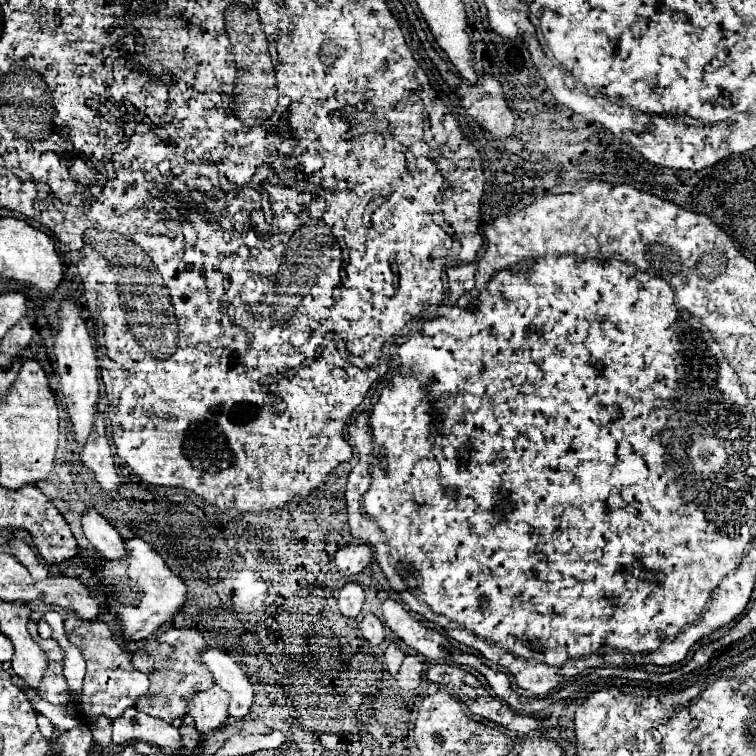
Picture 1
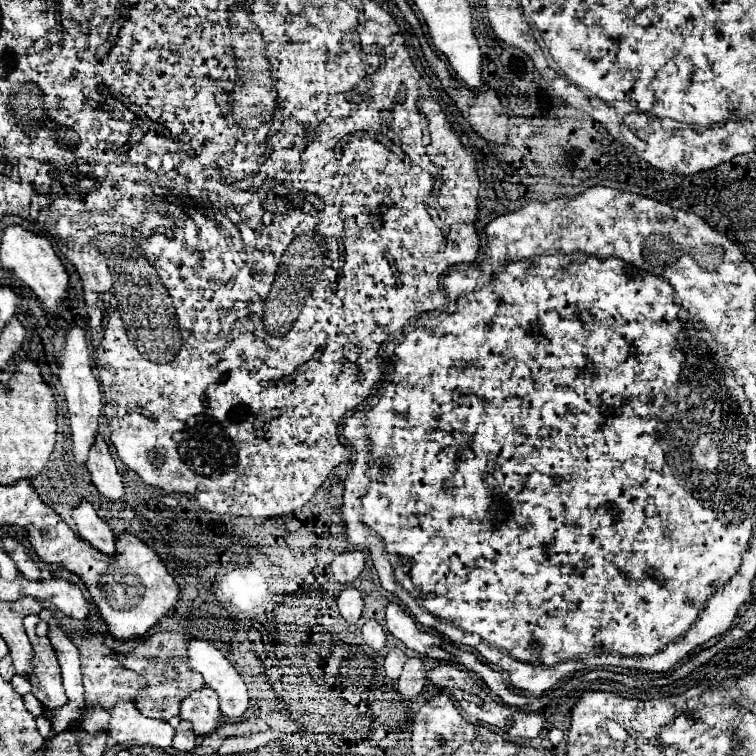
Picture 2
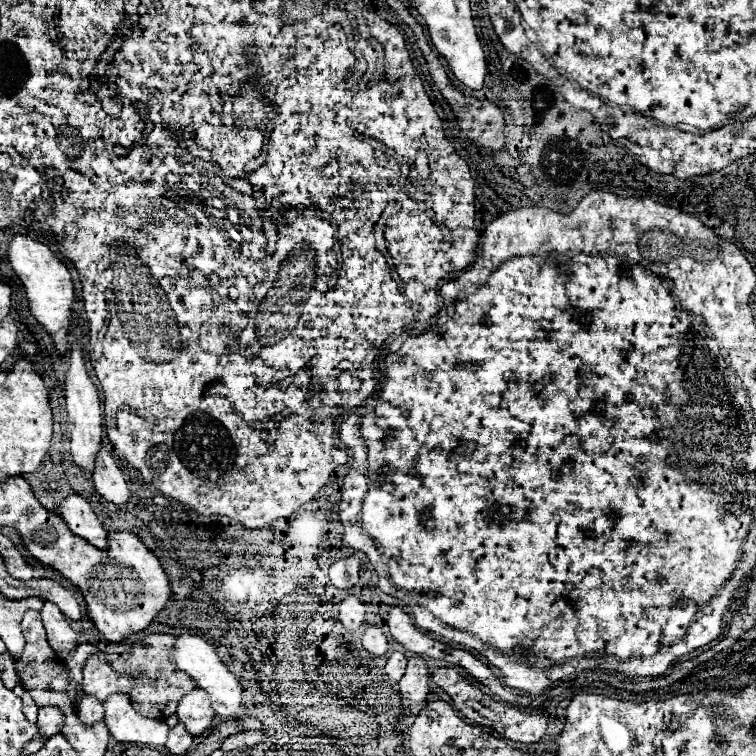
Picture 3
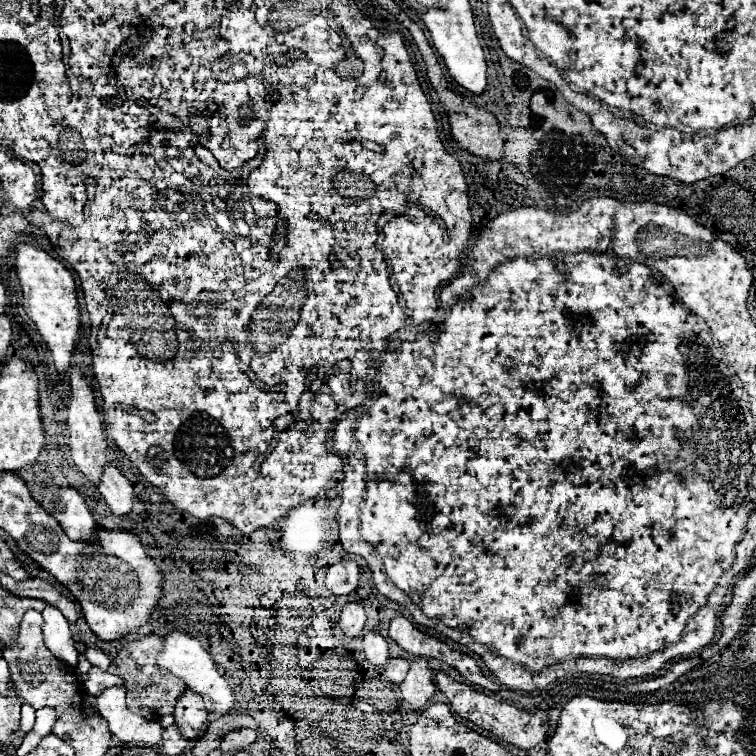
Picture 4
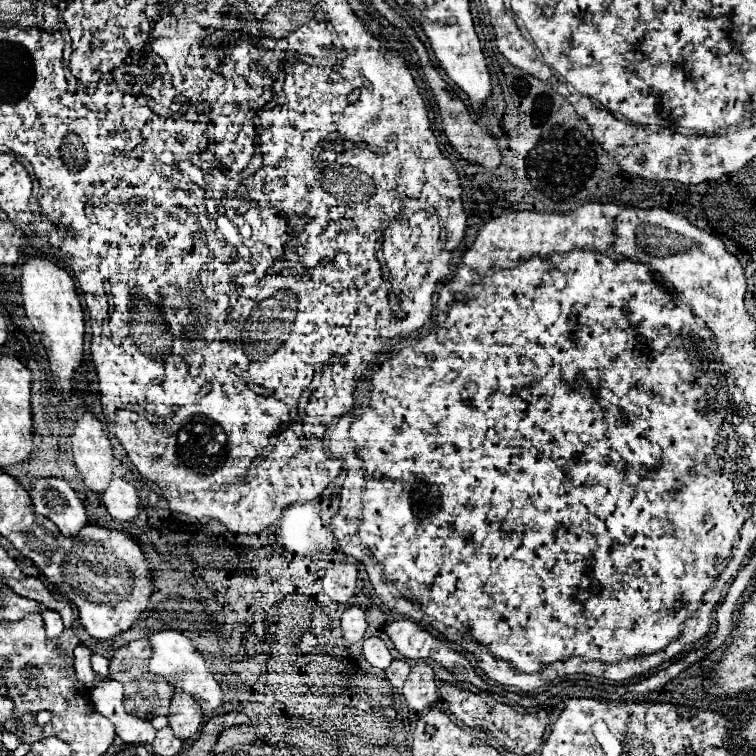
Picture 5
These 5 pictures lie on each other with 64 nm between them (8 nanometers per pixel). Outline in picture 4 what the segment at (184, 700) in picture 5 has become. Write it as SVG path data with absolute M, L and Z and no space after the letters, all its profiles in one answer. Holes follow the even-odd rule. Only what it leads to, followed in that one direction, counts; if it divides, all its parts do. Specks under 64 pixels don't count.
M186 690L184 696L180 696L180 700L176 702L174 720L186 738L196 738L204 732L206 722L208 722L208 714L210 712L204 708L202 696L192 690Z

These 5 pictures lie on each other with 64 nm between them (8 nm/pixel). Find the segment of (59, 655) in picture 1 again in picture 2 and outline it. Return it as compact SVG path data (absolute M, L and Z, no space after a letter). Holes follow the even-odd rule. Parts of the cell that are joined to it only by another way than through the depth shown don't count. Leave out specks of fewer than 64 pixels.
M28 615L24 618L26 634L34 646L34 672L30 678L32 694L46 708L60 708L68 702L64 686L62 686L60 664L50 640L36 636L38 622L40 622L38 615Z

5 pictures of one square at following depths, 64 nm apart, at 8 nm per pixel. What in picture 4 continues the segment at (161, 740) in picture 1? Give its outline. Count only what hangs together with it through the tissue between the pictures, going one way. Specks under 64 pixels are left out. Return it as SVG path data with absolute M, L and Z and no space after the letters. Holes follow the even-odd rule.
M108 688L96 700L100 716L108 720L108 728L118 740L146 746L156 746L160 742L164 728L156 720L146 720L130 712L124 700L124 688Z

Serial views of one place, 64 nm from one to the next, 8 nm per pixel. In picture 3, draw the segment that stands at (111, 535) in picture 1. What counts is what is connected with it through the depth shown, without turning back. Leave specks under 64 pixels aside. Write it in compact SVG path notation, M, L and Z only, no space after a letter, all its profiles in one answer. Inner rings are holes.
M78 494L68 496L58 506L56 514L62 516L62 520L68 524L68 528L76 536L88 540L92 546L96 546L100 550L108 550L108 530L100 524L100 520L96 518L96 514L86 498L82 498Z

